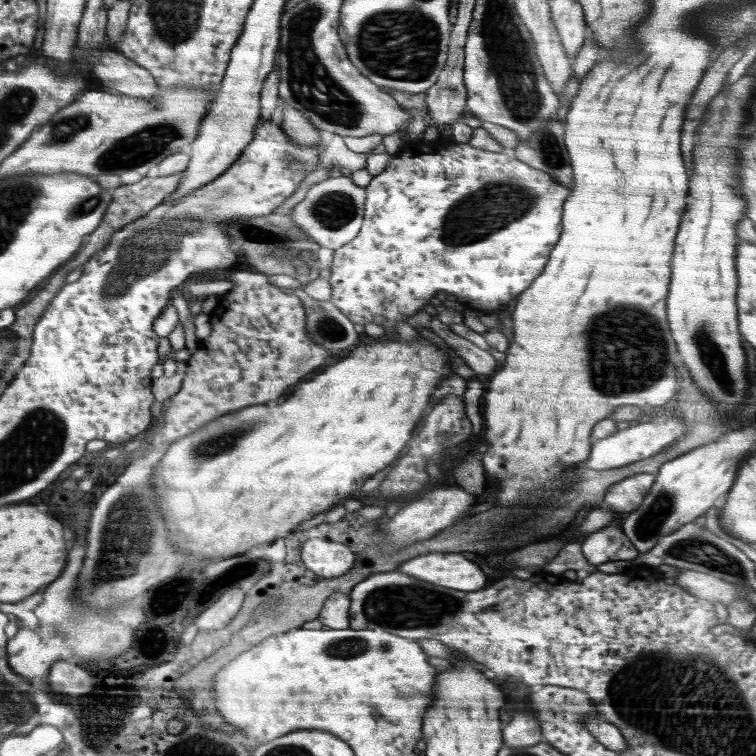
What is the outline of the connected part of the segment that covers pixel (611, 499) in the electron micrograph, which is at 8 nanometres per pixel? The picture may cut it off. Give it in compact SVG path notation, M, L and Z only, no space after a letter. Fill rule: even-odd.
M646 473L629 476L613 484L606 493L604 504L627 514L636 510L654 484L655 475Z

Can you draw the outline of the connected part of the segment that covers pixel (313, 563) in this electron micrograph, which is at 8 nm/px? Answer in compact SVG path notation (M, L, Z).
M314 538L304 542L301 548L301 560L324 578L342 576L353 567L355 554L345 544L326 538Z

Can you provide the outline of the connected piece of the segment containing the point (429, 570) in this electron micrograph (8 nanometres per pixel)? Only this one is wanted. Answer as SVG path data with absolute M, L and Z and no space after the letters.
M426 554L404 562L400 572L454 590L474 592L488 584L486 574L462 554Z

